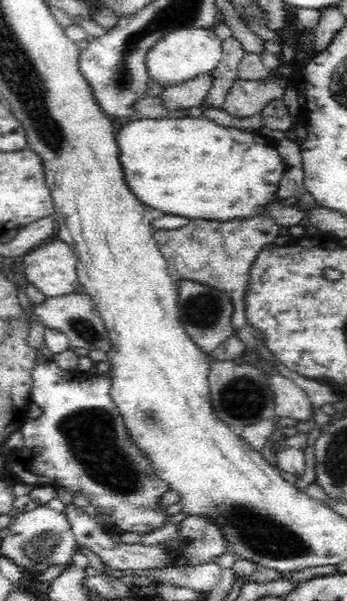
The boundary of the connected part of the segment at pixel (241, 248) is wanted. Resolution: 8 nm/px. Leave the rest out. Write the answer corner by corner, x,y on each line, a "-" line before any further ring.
256,215
250,218
230,219
230,222
219,222
219,220
192,219
187,226
176,230
154,230
153,237
156,246
160,249
166,259
169,275
177,282
188,280
198,282
217,288
226,294
233,304
231,323
233,328
238,331
247,323
245,317
245,304
243,298
246,294
247,278
249,277
250,267
259,253
259,250
272,243
274,238
279,236
281,227
270,215

